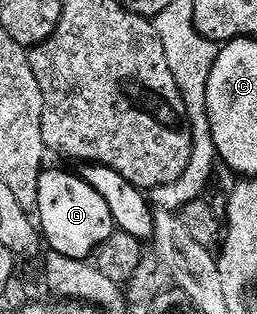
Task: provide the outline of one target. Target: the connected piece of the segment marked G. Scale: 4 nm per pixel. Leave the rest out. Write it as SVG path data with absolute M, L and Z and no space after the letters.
M50 169L39 174L37 187L37 225L42 240L51 244L50 252L71 257L74 261L90 258L95 248L117 231L109 206L79 175Z

